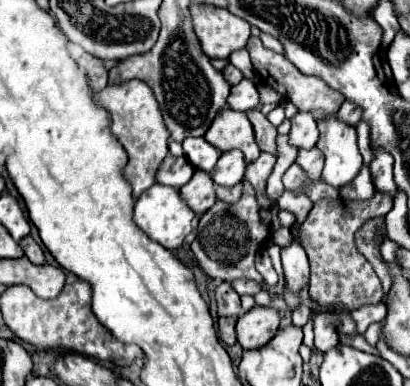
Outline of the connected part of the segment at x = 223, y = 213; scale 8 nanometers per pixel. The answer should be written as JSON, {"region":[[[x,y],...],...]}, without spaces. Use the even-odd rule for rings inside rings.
{"region":[[[246,180],[242,184],[244,184],[244,192],[236,204],[226,204],[218,200],[212,208],[204,212],[196,230],[196,240],[190,244],[190,248],[194,252],[196,262],[210,278],[220,278],[224,282],[232,282],[238,278],[264,282],[254,268],[254,256],[260,250],[260,246],[266,242],[270,228],[260,220],[254,188]]]}

